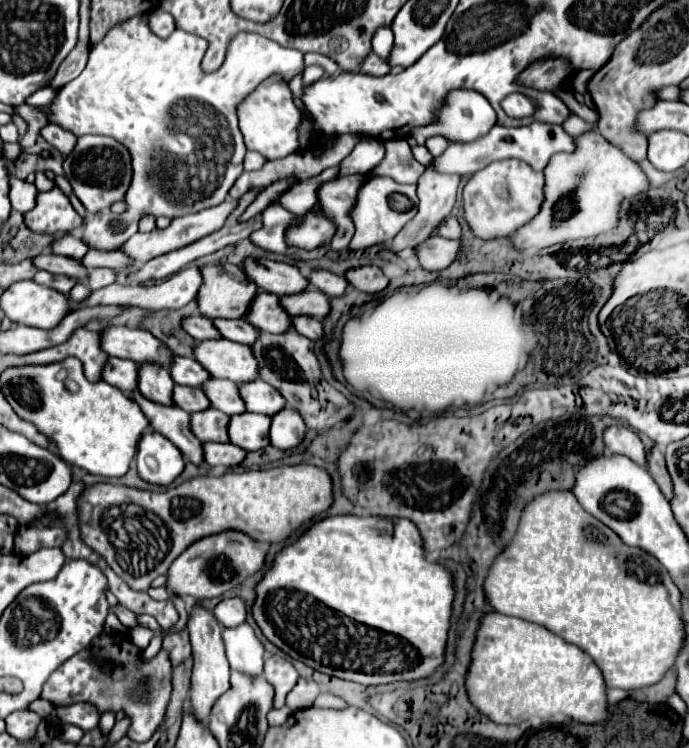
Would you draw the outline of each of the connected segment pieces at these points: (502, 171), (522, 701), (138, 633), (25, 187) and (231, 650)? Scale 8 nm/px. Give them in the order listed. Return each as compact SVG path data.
M519 159L495 161L485 169L477 171L463 189L463 219L471 227L473 235L483 241L495 237L509 237L519 227L529 223L545 201L543 177L543 173L533 171L527 163Z
M485 613L479 619L479 629L475 633L471 651L471 665L465 677L465 689L469 703L495 723L534 720L534 729L539 730L549 725L563 724L568 719L593 724L609 717L605 681L589 655L583 655L583 651L579 651L575 645L563 641L541 625L521 621L517 617L505 617L501 613Z
M133 627L133 629L129 631L131 641L133 641L139 649L145 649L145 647L149 645L149 641L153 639L153 635L155 635L155 631L149 629L149 627Z
M11 177L9 197L11 197L11 205L15 211L19 211L19 213L31 211L37 201L37 187L27 181L21 181L17 177Z
M247 623L241 627L223 629L223 641L231 669L253 677L263 673L263 645Z

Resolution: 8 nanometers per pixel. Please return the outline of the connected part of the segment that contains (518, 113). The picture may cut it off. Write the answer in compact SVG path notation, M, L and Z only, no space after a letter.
M509 95L505 101L503 101L503 109L509 117L529 117L533 115L533 109L535 103L531 99L527 99L525 95Z

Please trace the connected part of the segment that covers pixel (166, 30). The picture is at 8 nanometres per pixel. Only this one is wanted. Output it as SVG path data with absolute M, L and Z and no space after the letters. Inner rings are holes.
M155 11L147 17L147 23L149 23L149 29L159 37L159 39L167 39L173 31L175 31L175 25L173 25L173 17L169 13L163 13L163 11Z

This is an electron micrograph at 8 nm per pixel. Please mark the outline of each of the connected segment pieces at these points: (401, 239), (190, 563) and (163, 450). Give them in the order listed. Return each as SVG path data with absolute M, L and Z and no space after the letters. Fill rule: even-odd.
M429 167L425 169L425 173L421 175L419 179L419 185L417 185L417 195L419 195L419 213L401 229L401 233L391 241L391 251L397 253L405 247L415 247L417 243L421 243L423 239L427 239L429 235L433 235L433 231L439 227L439 223L451 213L453 205L455 205L455 193L457 193L457 187L461 183L461 177L459 175L445 175L445 173L439 173L435 167Z
M225 531L219 535L199 539L197 543L187 547L169 567L165 589L177 597L193 597L197 601L213 599L227 593L229 589L245 581L245 577L259 571L263 567L263 561L265 551L257 547L253 539L239 531Z
M147 431L139 439L137 469L141 479L155 485L169 485L181 471L185 463L181 451L163 435Z

